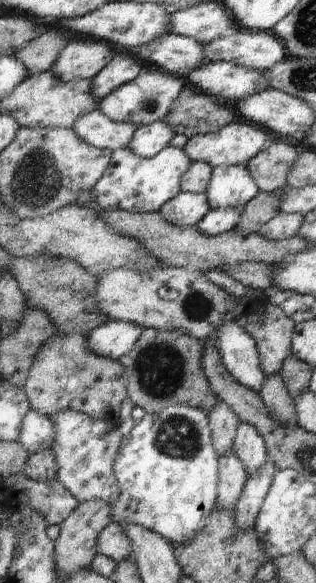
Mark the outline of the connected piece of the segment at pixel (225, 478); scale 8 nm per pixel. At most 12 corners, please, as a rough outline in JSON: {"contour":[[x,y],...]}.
{"contour":[[233,450],[219,458],[215,506],[233,509],[247,478]]}

